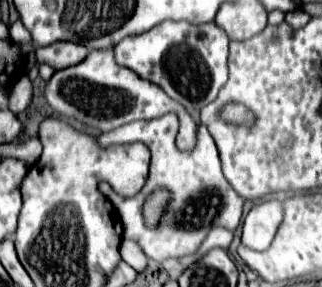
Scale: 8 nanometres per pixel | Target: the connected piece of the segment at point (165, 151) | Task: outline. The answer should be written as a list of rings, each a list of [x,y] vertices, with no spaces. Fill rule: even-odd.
[[[168,113],[160,119],[152,121],[134,121],[124,127],[118,127],[116,131],[102,133],[96,141],[102,143],[104,147],[110,143],[144,143],[150,153],[150,177],[144,185],[144,189],[130,199],[124,199],[108,187],[108,183],[100,183],[98,189],[110,199],[110,203],[116,207],[124,233],[124,239],[136,241],[144,255],[148,259],[154,259],[158,263],[170,259],[170,257],[184,257],[194,253],[204,237],[210,233],[214,227],[224,227],[234,231],[240,223],[242,217],[242,207],[244,199],[232,191],[232,185],[224,179],[222,175],[222,163],[220,163],[220,153],[216,149],[216,143],[208,129],[204,125],[198,127],[198,137],[196,137],[196,147],[192,151],[180,151],[176,147],[176,135],[179,129],[179,121],[174,113]],[[156,189],[168,189],[170,191],[170,201],[162,213],[162,219],[156,227],[148,227],[144,223],[144,203],[148,195]]]

